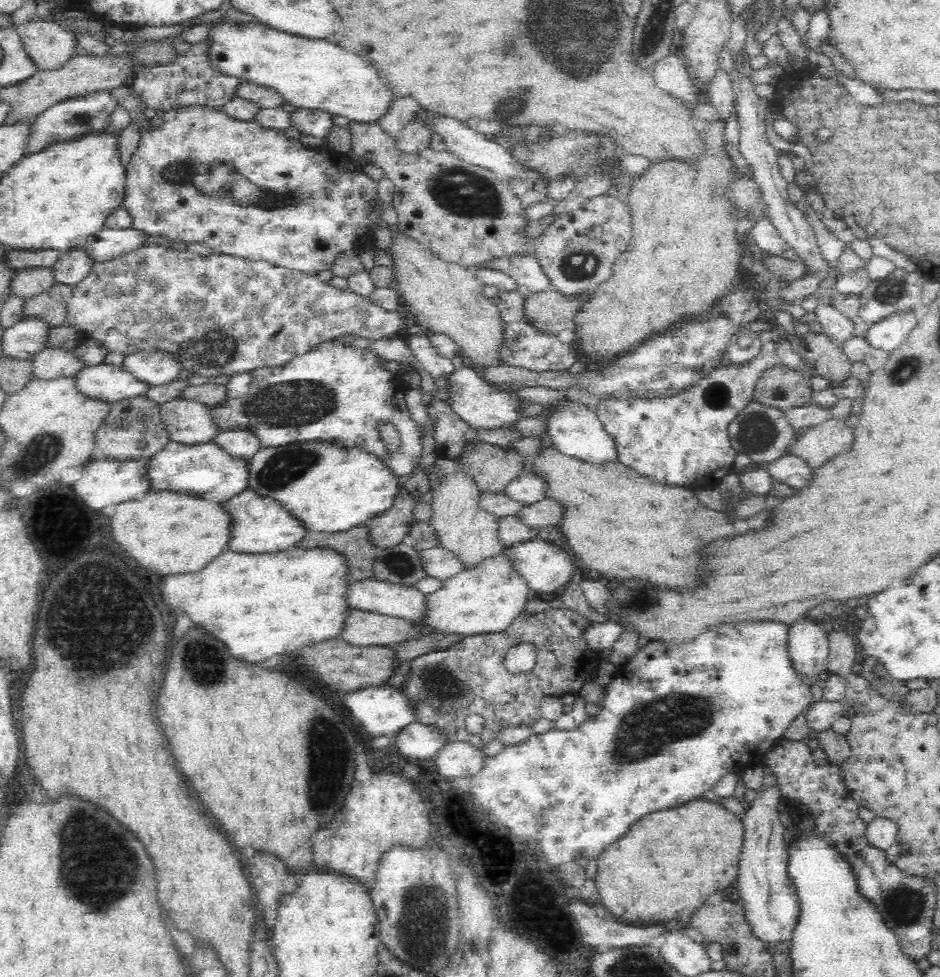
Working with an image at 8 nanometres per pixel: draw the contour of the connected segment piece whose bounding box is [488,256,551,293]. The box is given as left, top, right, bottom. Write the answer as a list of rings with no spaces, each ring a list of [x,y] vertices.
[[[535,256],[504,258],[488,264],[488,267],[508,274],[516,285],[528,288],[531,293],[543,291],[551,282]]]

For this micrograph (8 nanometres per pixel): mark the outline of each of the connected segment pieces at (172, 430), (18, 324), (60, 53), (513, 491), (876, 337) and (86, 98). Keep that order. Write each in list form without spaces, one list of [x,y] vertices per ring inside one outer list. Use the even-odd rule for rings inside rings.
[[[178,396],[161,405],[160,414],[170,441],[200,444],[222,431],[215,423],[212,407],[195,400]]]
[[[39,316],[20,317],[10,328],[3,330],[3,353],[20,360],[33,360],[45,349],[48,326]]]
[[[38,19],[14,26],[22,45],[39,70],[58,69],[74,57],[76,35],[53,21]]]
[[[525,469],[518,478],[514,478],[504,493],[513,500],[520,501],[526,505],[531,505],[548,496],[548,483],[544,477],[532,469]]]
[[[914,309],[892,313],[871,325],[864,337],[874,348],[891,352],[902,344],[917,322]]]
[[[96,90],[96,92],[68,98],[68,100],[60,101],[58,104],[52,105],[34,120],[31,126],[32,132],[28,137],[25,155],[28,156],[28,154],[34,152],[40,152],[46,146],[56,144],[56,142],[74,140],[74,138],[84,136],[88,132],[108,130],[108,128],[112,127],[111,115],[116,106],[116,99],[112,97],[111,91],[108,90]]]

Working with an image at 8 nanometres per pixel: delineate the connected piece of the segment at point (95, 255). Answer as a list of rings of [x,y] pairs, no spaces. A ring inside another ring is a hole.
[[[104,226],[87,238],[82,249],[88,252],[96,263],[105,262],[138,250],[147,244],[148,237],[148,234],[134,227],[111,229]]]

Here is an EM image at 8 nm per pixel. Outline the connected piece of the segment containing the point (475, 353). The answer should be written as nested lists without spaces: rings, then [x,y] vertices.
[[[398,230],[393,232],[388,250],[394,263],[394,286],[402,296],[404,308],[416,315],[422,327],[431,334],[450,336],[458,344],[465,361],[474,368],[484,370],[506,365],[501,362],[505,338],[500,309],[484,295],[475,269],[444,262]]]

